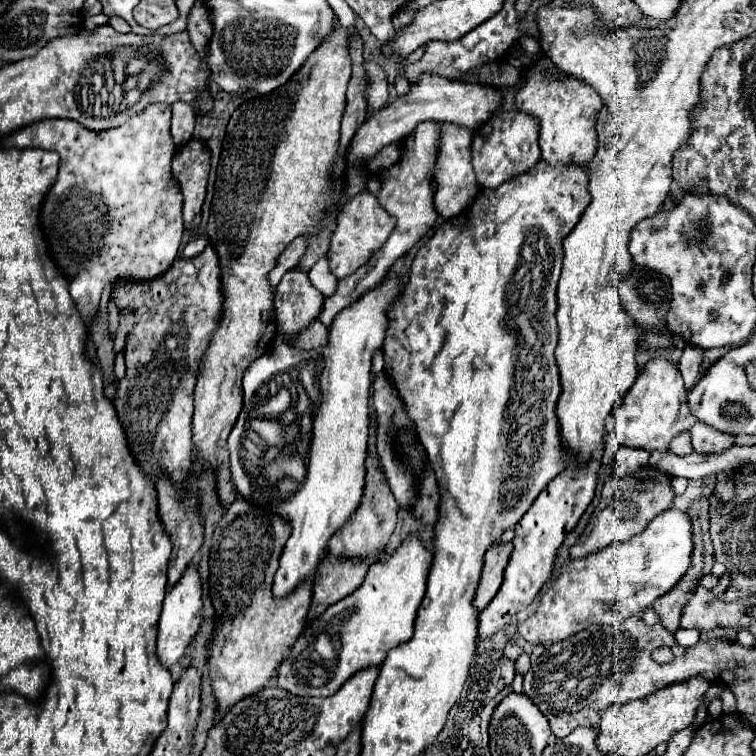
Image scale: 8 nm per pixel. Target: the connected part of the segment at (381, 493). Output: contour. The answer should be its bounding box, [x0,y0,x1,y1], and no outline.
[329,455,397,557]

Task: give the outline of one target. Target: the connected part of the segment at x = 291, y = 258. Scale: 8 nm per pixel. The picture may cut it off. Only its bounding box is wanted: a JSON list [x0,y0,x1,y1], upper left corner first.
[271,237,307,287]

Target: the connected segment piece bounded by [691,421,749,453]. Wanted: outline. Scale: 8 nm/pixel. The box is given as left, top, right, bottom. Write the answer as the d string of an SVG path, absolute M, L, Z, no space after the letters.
M699 421L691 427L691 435L693 435L693 449L697 453L723 453L733 445L743 445L743 439L749 439L747 435L731 435L717 431Z

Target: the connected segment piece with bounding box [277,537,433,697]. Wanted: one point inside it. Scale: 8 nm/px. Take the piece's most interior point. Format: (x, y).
(363, 627)

